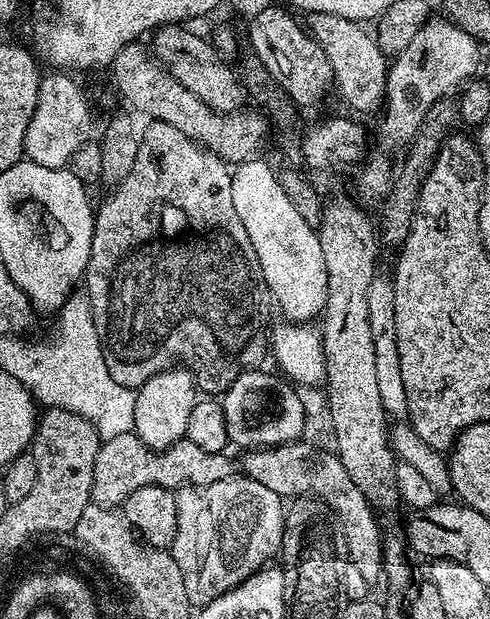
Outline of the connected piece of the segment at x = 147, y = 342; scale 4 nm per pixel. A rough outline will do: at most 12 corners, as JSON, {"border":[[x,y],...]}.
{"border":[[149,121],[86,271],[110,376],[259,367],[229,163]]}

